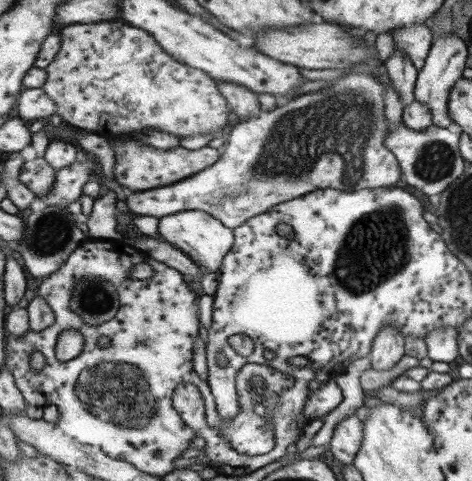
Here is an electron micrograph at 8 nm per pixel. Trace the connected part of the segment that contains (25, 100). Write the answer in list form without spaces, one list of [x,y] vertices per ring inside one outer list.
[[[44,87],[27,89],[20,97],[16,116],[22,119],[42,119],[57,114],[58,105],[55,100],[46,92]]]

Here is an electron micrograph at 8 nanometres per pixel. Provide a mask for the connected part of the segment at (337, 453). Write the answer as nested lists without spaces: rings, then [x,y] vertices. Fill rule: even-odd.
[[[355,414],[342,419],[339,425],[335,426],[333,437],[329,446],[334,458],[345,465],[352,463],[356,452],[361,447],[363,432],[360,418]]]

